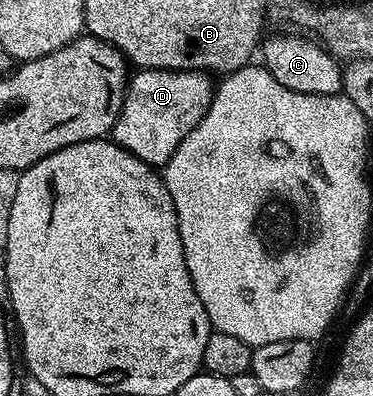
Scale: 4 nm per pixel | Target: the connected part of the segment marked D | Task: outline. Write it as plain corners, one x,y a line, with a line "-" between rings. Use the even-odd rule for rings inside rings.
145,68
128,79
127,93
117,122
109,136
126,152
141,158
141,162
162,166
177,150
177,146
201,122
211,105
216,85
206,72
174,72
168,68

